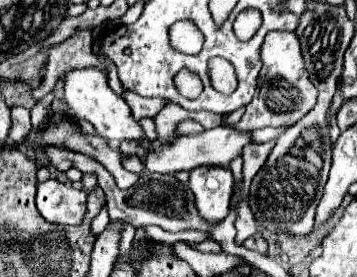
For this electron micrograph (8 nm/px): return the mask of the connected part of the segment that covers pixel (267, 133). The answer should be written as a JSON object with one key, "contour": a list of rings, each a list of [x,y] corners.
{"contour":[[[266,127],[263,129],[253,130],[251,132],[253,143],[264,143],[271,140],[276,140],[287,129],[288,129],[287,127],[280,128]]]}

